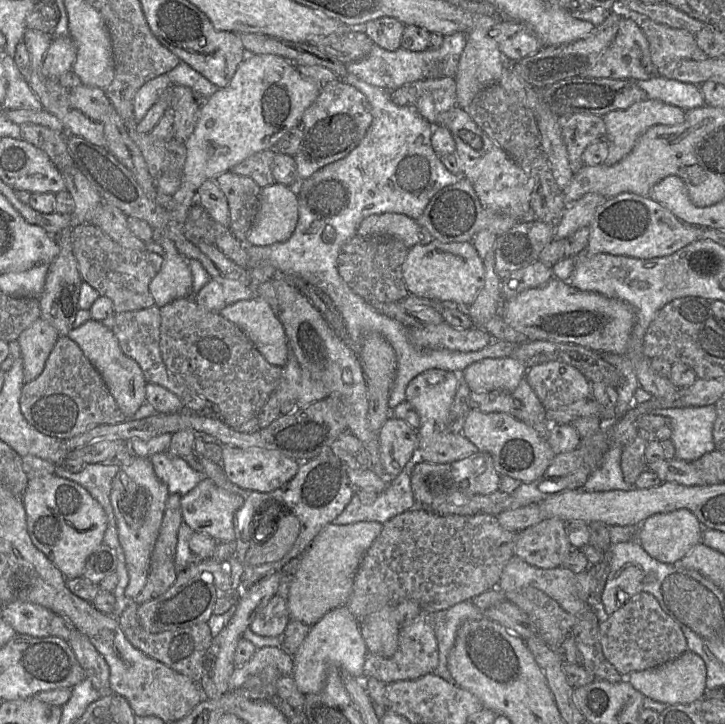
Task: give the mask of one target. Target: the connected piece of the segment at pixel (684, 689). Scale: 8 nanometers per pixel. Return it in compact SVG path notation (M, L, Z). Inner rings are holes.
M687 650L676 659L652 669L623 675L622 681L630 683L645 697L654 701L671 704L695 704L706 694L706 664L701 656Z

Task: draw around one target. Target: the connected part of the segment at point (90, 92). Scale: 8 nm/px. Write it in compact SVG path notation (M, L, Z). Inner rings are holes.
M81 84L70 89L68 95L75 108L96 122L102 122L111 106L106 91L97 87Z

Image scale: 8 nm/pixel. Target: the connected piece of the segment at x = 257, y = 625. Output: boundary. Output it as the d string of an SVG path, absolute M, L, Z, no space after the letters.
M274 595L267 605L257 613L250 629L259 636L281 637L289 620L287 600L279 595Z

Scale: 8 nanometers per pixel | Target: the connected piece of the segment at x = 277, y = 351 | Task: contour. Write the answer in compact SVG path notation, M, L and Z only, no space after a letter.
M259 296L239 300L219 314L238 326L271 365L284 367L289 345L284 328L269 303Z

